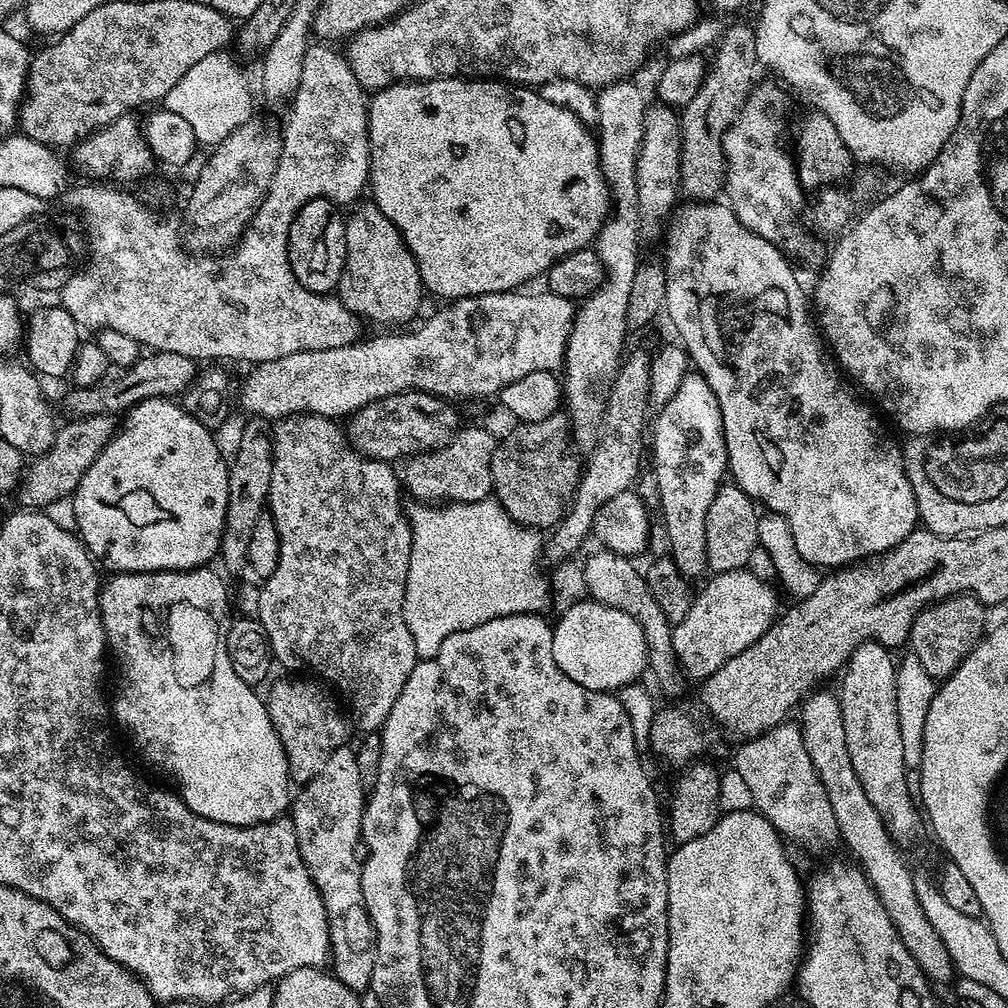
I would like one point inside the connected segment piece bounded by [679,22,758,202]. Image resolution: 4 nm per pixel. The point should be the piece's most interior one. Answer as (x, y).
(703, 122)

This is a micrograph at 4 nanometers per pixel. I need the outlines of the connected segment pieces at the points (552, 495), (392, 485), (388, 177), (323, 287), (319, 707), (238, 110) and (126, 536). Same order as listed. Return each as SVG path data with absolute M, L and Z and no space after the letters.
M559 411L550 418L542 418L542 422L517 423L512 427L516 428L510 429L505 434L504 440L502 436L494 450L492 492L506 510L506 514L510 514L510 518L523 528L551 529L560 523L582 472L581 465L579 463L576 465L577 453L574 451L574 441L570 435L570 421L563 411Z
M293 414L281 419L274 428L272 442L272 477L268 491L267 511L278 530L280 553L278 566L280 572L280 653L275 656L279 663L288 668L313 668L321 681L327 682L337 693L344 695L343 703L348 703L347 711L353 725L361 728L361 733L376 734L383 728L390 710L394 710L394 702L398 702L398 694L402 694L402 686L406 686L406 678L414 670L417 662L414 638L404 621L404 587L410 562L410 546L412 545L412 528L408 524L405 505L400 505L402 480L391 463L386 460L374 460L354 447L343 444L346 440L345 429L339 428L335 419L315 414Z
M449 78L447 80L421 80L419 82L401 82L392 84L389 88L379 89L375 93L376 96L370 100L368 104L368 147L370 149L370 192L372 188L371 199L377 208L382 210L382 214L386 214L386 218L390 218L390 222L394 224L398 231L402 234L402 238L406 242L406 246L414 254L416 265L420 271L420 283L424 285L429 293L432 292L436 296L441 296L441 301L451 302L453 300L461 300L467 296L485 296L491 292L511 292L524 286L527 280L532 280L535 276L543 277L548 269L552 267L554 262L558 262L566 254L576 252L579 248L589 247L595 241L596 236L600 233L600 228L604 224L606 217L609 215L608 200L610 204L610 185L604 175L604 171L600 168L600 146L595 135L590 133L589 125L579 120L570 110L564 109L560 105L554 105L548 102L546 98L540 96L539 91L533 90L528 86L513 86L508 82L501 82L496 78Z
M311 200L292 220L288 231L288 267L292 269L294 278L311 292L328 294L340 283L340 276L344 273L344 259L346 258L345 217L340 217L341 209L330 200Z
M315 679L274 680L271 681L272 689L266 695L268 717L276 727L276 733L284 747L289 781L293 785L303 786L328 761L334 750L349 743L350 720L342 711L341 705L332 701L333 693L323 683Z
M223 53L207 55L174 84L162 101L163 109L179 114L195 134L197 143L215 146L251 121L252 96L241 70Z
M172 402L169 408L152 408L156 406L134 406L127 411L128 421L108 442L93 464L82 477L80 485L71 497L76 511L76 532L84 542L85 548L101 565L105 564L112 574L122 572L186 572L190 568L203 568L208 559L215 557L220 550L222 526L226 518L226 494L228 493L228 464L226 456L220 453L213 433L194 419L179 403Z

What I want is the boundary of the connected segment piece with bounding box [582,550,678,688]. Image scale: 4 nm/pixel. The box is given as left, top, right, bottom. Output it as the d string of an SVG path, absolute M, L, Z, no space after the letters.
M600 550L596 552L588 561L582 564L585 576L585 586L587 595L593 601L605 604L608 607L621 608L626 614L632 615L642 628L645 635L645 641L648 644L648 668L650 672L660 679L660 684L664 688L672 688L676 684L676 672L678 665L676 656L672 652L672 629L666 614L654 602L654 594L650 594L648 581L631 563L633 562L627 556L621 556L619 552L611 550Z

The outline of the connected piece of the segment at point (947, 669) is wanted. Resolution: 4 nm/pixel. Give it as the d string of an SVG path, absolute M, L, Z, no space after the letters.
M952 596L939 604L929 604L914 618L914 626L908 635L907 647L910 655L922 662L926 674L930 674L938 682L943 682L958 670L961 662L979 645L986 635L984 628L985 605L974 596Z

